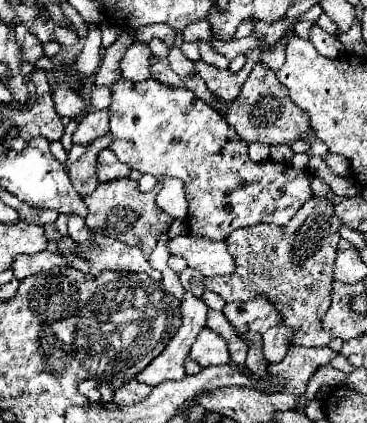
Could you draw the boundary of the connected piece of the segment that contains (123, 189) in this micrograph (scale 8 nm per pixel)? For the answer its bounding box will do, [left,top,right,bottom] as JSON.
[84,178,174,254]

